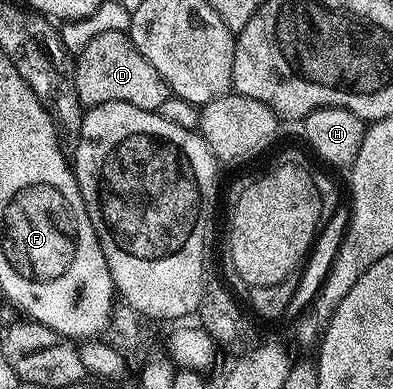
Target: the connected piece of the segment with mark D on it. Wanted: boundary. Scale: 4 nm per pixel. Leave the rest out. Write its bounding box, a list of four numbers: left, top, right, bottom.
[72,31,172,111]

